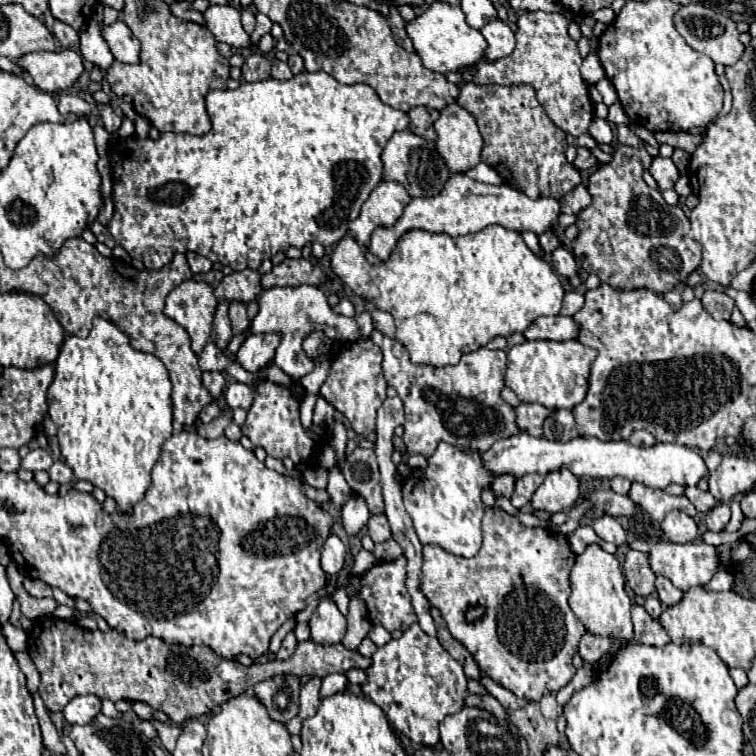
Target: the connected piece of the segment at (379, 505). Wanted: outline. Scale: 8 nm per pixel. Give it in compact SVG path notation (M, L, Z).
M360 447L354 449L346 457L342 473L344 473L348 485L366 499L370 513L384 513L382 489L380 489L380 471L378 471L374 451L360 449Z

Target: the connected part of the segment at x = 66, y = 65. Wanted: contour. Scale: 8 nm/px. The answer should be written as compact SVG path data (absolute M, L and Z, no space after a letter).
M72 49L26 53L16 63L24 75L32 77L32 85L46 93L68 89L84 71L82 57Z

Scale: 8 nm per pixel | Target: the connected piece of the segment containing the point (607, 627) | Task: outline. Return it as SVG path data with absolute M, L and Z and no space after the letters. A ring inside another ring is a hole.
M592 543L586 547L582 555L576 557L576 565L570 573L570 607L576 617L584 623L584 627L594 635L610 635L610 637L624 637L632 639L632 623L630 623L630 597L624 589L624 571L618 559L600 545Z

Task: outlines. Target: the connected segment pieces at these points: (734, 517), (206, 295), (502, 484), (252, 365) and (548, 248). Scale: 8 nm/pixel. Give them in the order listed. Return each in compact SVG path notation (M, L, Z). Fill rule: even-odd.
M732 501L730 508L731 518L724 530L727 532L735 532L741 527L744 515L740 509L740 504L737 504L737 501Z
M188 279L170 291L164 307L164 315L182 325L190 339L192 351L196 355L202 353L204 345L212 333L212 319L216 311L218 299L214 297L214 289L204 281Z
M508 473L496 477L494 483L492 483L494 495L506 495L506 497L510 497L512 491L514 491L514 481L516 481L516 477L514 475L508 475Z
M264 333L264 335L250 335L238 349L236 359L248 371L262 369L272 357L276 347L280 345L280 333Z
M546 231L546 233L540 235L540 245L542 245L542 249L546 253L552 253L560 245L560 239L558 239L558 235L554 231Z

